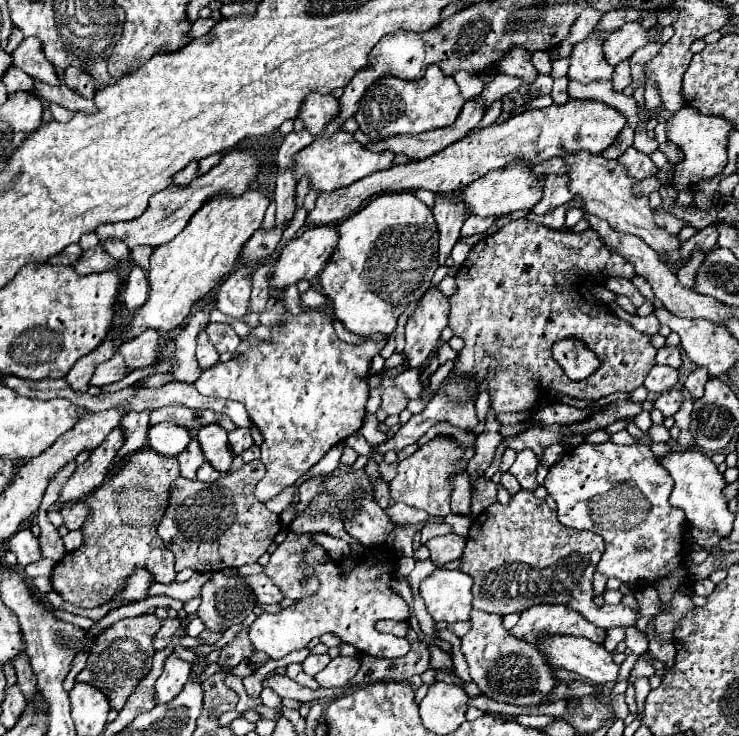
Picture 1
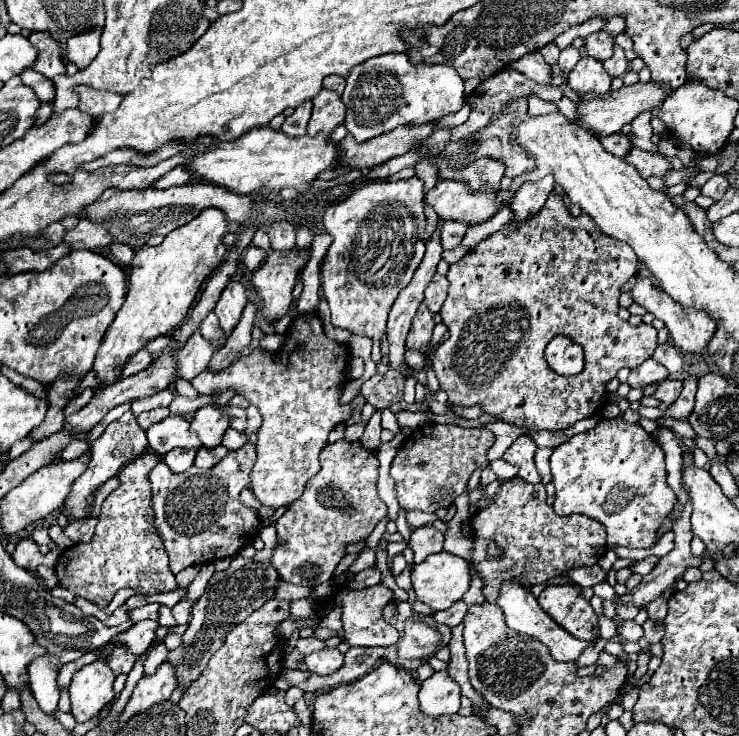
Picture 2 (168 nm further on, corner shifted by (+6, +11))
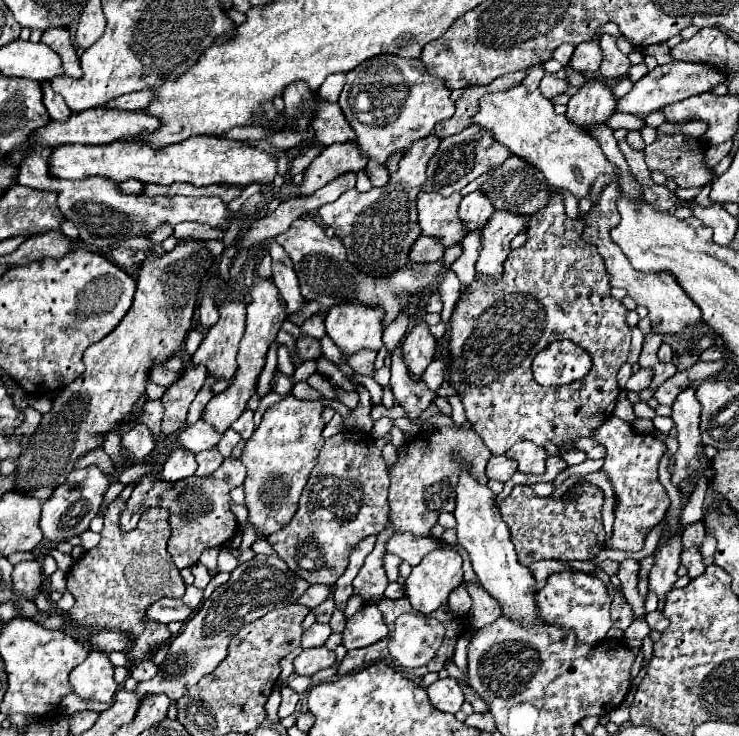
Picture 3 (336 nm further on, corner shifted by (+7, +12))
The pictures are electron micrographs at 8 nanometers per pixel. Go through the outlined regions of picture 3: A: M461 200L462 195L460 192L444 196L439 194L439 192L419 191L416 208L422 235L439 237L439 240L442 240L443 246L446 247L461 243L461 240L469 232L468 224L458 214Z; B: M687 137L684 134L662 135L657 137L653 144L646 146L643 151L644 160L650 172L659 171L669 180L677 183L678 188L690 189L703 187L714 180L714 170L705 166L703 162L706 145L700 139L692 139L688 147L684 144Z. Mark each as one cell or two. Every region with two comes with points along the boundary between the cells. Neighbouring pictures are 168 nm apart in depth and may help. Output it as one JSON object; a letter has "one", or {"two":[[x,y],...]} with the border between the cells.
{"A":"one","B":"one"}

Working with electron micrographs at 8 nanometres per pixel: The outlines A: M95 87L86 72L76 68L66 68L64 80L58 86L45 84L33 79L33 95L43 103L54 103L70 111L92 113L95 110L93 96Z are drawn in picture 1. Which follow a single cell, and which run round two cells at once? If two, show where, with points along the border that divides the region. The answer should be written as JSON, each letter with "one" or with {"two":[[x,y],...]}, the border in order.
{"A":{"two":[[61,82],[86,99],[92,100]]}}

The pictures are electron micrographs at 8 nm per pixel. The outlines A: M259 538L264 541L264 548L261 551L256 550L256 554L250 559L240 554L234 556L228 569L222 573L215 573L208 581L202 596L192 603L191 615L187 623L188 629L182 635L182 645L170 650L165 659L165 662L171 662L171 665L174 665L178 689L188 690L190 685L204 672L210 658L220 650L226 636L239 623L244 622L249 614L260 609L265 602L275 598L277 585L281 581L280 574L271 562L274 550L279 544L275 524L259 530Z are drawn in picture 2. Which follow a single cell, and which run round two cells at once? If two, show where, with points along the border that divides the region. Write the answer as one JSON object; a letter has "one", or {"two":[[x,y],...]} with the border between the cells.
{"A":"one"}

